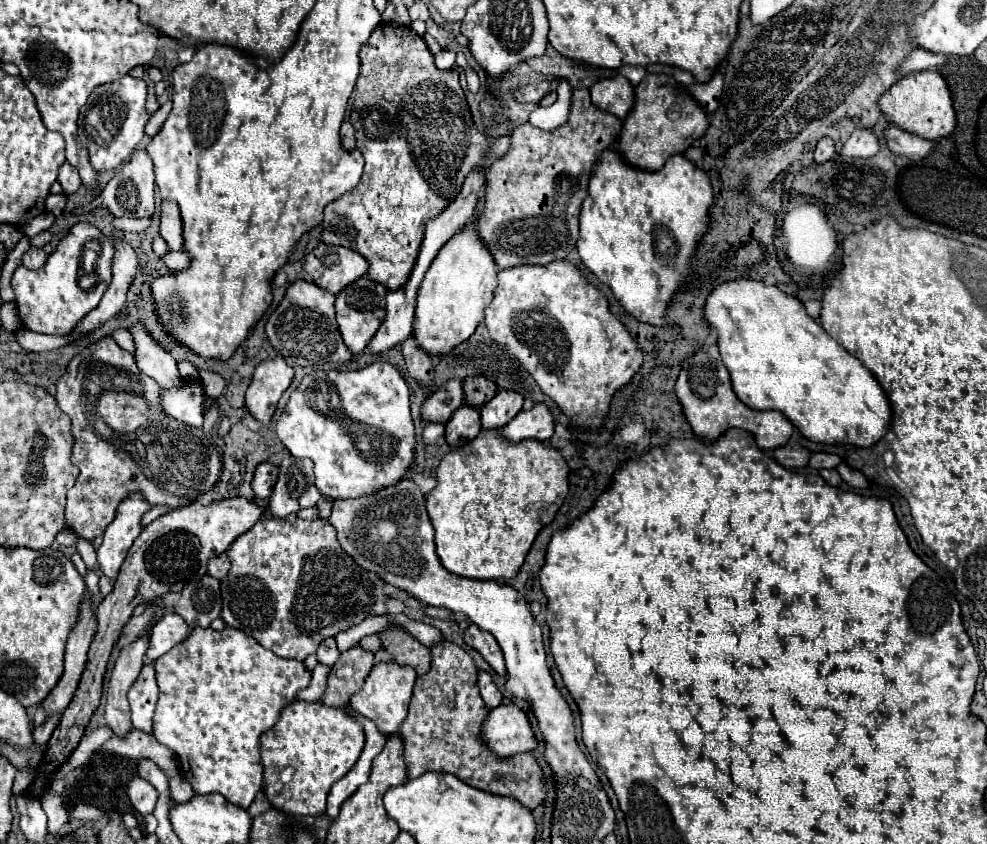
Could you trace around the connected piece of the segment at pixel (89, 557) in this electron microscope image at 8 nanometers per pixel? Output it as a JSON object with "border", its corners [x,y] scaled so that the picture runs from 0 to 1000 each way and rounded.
{"border":[[[81,637],[81,640],[79,640],[79,645],[77,645],[77,652],[81,654],[81,659],[83,659],[83,664],[87,666],[87,671],[89,671],[89,673],[99,675],[99,666],[97,666],[97,652],[95,652],[95,647],[93,647],[89,640]]]}

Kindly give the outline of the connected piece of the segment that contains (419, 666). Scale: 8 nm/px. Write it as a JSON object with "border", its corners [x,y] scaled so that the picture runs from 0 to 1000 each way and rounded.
{"border":[[[393,742],[387,749],[387,768],[391,768],[403,787],[417,789],[424,801],[432,799],[432,794],[436,791],[434,768],[401,742]]]}

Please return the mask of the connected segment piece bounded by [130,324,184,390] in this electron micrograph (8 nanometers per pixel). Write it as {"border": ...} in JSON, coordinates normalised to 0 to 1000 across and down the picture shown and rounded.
{"border":[[[142,384],[132,389],[136,405],[138,405],[138,431],[140,436],[150,443],[152,448],[156,448],[160,453],[160,457],[164,462],[172,462],[182,457],[182,453],[186,453],[186,448],[180,441],[178,427],[174,424],[174,419],[166,417],[152,398],[148,391],[144,391]]]}

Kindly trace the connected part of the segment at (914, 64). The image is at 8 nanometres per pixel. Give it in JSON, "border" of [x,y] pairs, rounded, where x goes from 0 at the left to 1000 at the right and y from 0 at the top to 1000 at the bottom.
{"border":[[[928,57],[924,59],[924,64],[920,69],[916,69],[916,73],[912,76],[912,88],[918,90],[922,85],[934,85],[934,83],[948,83],[950,78],[956,76],[956,66],[954,64],[944,64],[940,59]]]}

